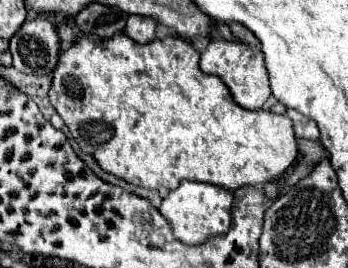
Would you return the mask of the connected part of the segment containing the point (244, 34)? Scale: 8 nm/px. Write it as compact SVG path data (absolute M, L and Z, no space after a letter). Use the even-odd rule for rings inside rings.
M229 23L229 29L231 29L231 33L233 33L239 41L243 41L243 43L247 43L247 45L257 45L257 43L259 43L257 37L255 37L249 29L245 29L243 25L239 25L239 23Z

